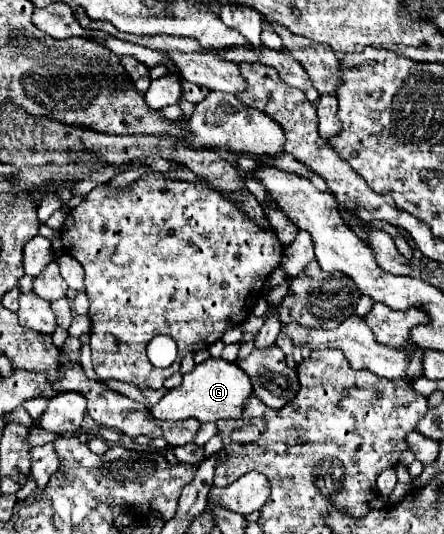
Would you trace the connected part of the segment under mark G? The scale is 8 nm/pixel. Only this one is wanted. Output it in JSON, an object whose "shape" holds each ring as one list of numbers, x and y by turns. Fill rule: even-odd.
{"shape":[[208,358,192,372,182,376,182,384,170,388,156,404,148,404,148,410,158,420,188,420,218,422,222,418,242,418,246,398,252,394,250,378,232,362,222,358]]}

